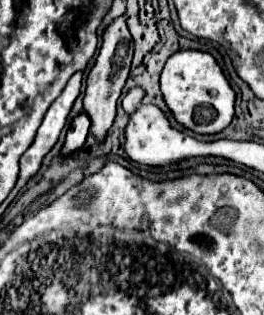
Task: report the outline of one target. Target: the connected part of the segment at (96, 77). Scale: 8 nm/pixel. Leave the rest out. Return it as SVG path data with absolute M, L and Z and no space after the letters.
M121 16L103 34L103 44L101 44L99 56L95 60L95 66L91 68L91 72L87 76L87 90L85 90L85 98L83 98L83 110L91 120L89 134L93 134L99 144L103 144L103 140L115 120L117 100L119 100L125 80L129 76L131 58L133 58L133 38L125 26L125 18Z

